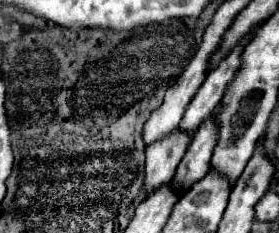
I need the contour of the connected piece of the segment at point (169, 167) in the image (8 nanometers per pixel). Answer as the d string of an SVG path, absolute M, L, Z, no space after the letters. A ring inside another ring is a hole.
M175 127L167 137L147 145L147 161L145 161L145 187L147 193L157 189L161 183L173 179L179 161L183 159L187 147L191 143L191 135L179 127Z

